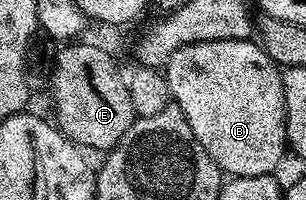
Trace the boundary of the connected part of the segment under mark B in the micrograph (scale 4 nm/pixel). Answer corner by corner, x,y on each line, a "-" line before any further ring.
215,40
214,42
198,42
190,46
182,46
173,56
168,59
167,64
162,68
164,77
168,80
170,94
175,104
182,110
186,122
190,122
190,130
194,138
214,158
214,162
219,166
221,173
229,177
250,176
250,175
273,175
280,164
280,159
286,156
288,139
286,138
286,110
284,109
284,91
282,90
282,71
279,64
275,64
259,43
252,40

